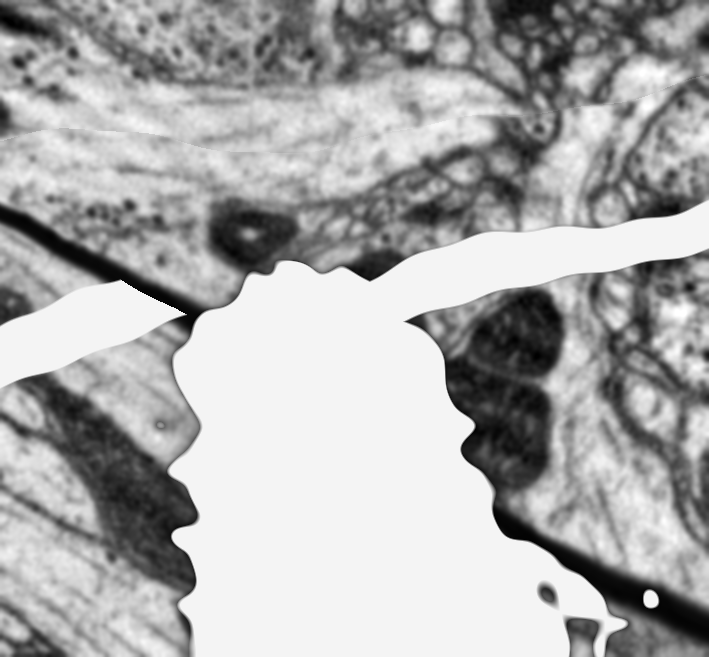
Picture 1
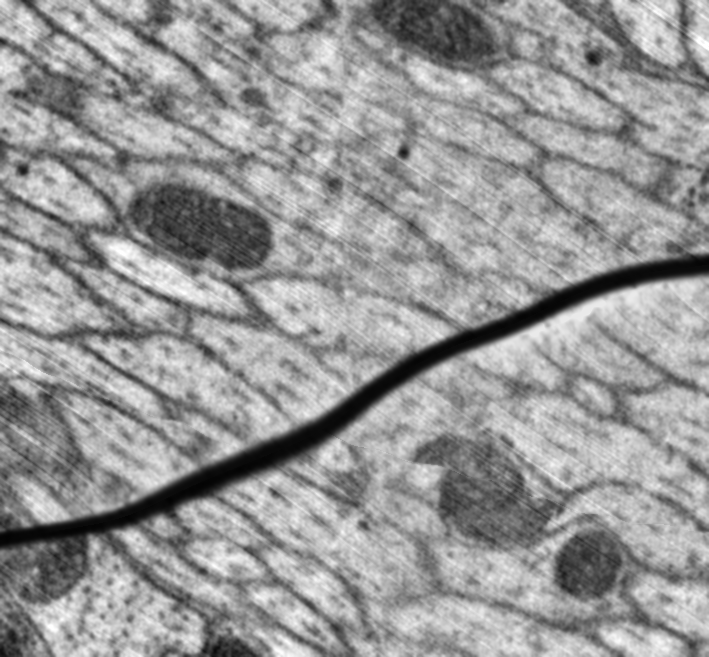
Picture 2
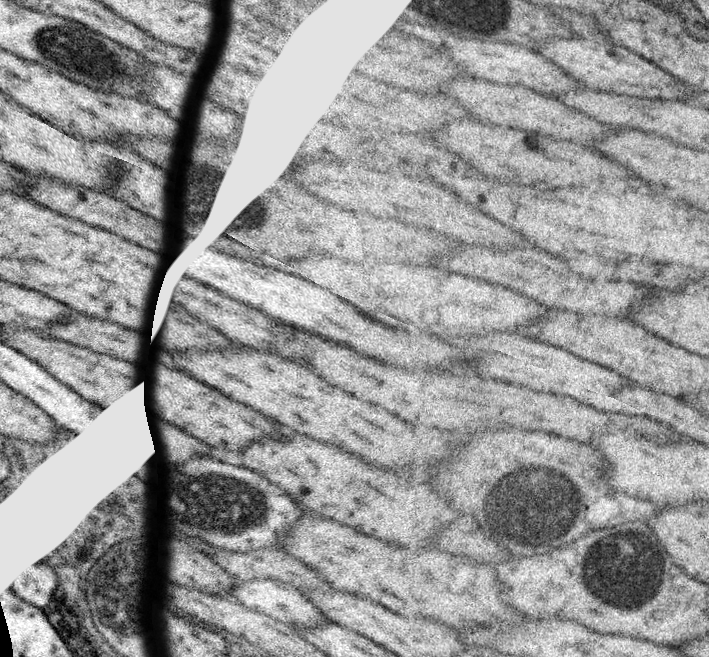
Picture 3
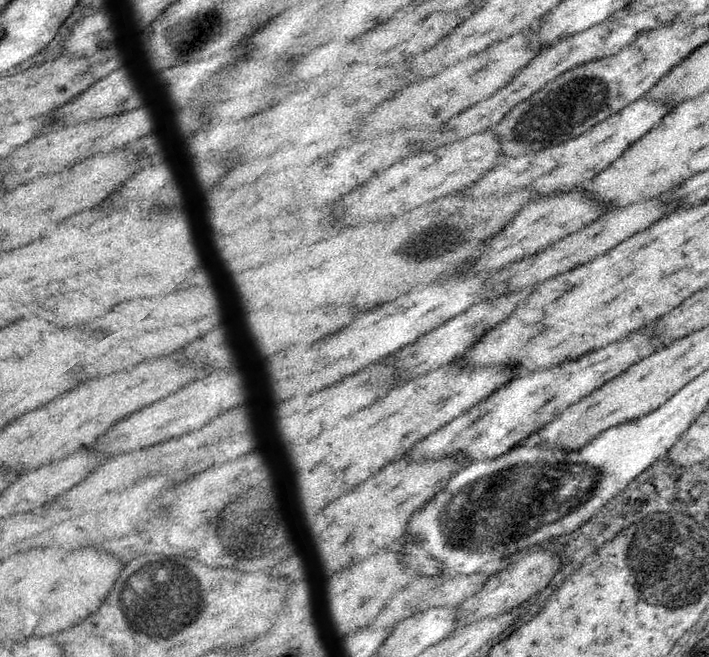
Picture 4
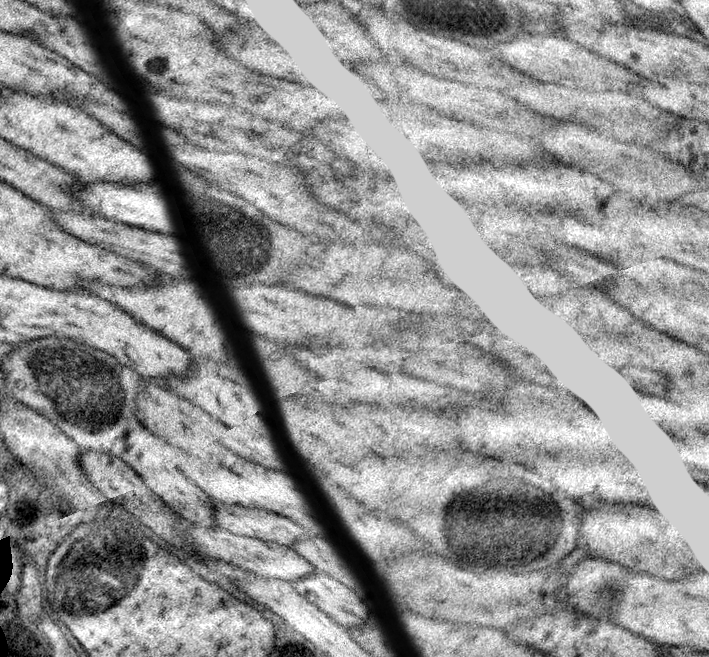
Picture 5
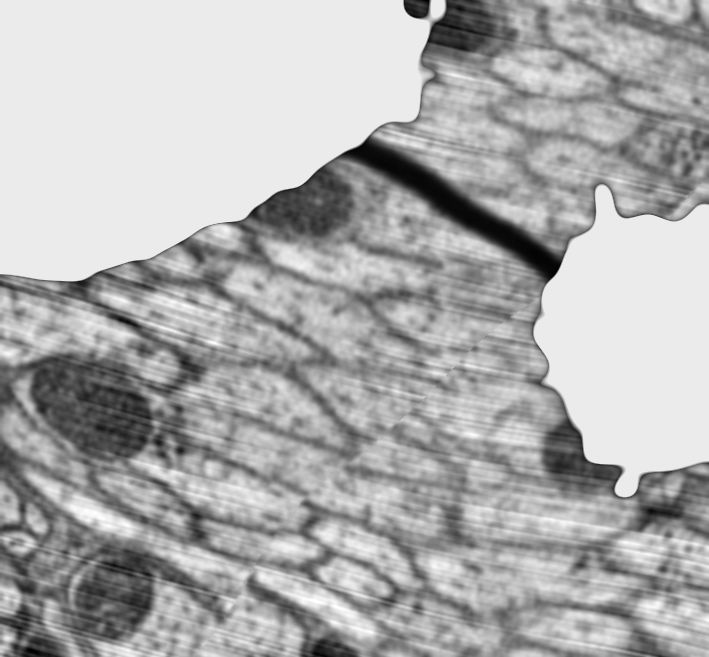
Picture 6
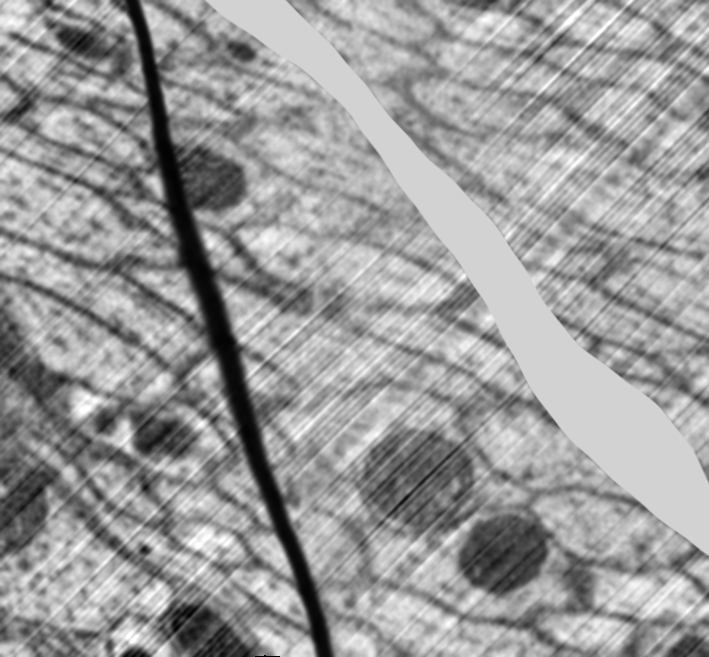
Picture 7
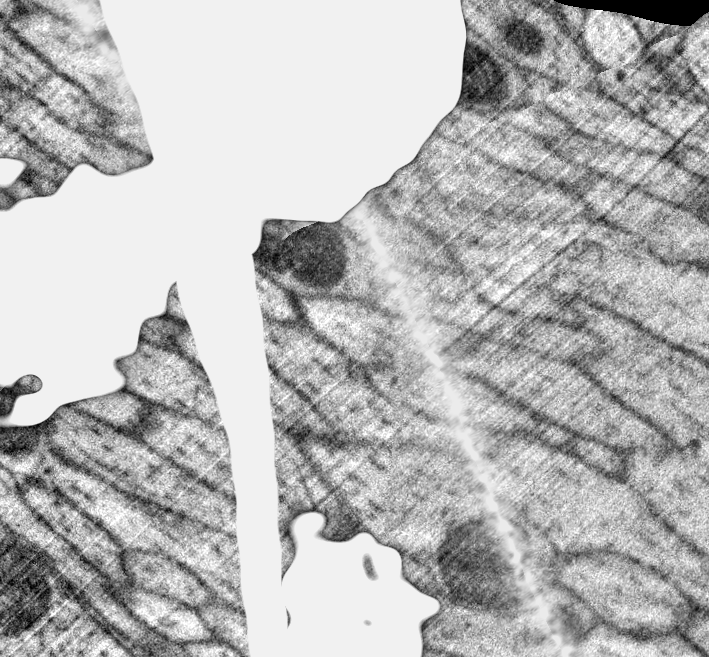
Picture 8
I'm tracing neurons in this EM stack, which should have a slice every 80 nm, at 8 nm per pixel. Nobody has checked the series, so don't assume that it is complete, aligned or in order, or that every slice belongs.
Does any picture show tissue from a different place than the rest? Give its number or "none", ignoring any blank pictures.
1

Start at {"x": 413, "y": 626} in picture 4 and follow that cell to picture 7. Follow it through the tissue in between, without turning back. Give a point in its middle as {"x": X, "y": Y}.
{"x": 216, "y": 544}

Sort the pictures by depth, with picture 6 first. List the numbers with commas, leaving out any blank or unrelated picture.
6, 5, 8, 2, 7, 3, 4

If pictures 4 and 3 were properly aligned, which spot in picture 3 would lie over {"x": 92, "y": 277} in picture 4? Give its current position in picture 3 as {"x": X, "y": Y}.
{"x": 672, "y": 252}

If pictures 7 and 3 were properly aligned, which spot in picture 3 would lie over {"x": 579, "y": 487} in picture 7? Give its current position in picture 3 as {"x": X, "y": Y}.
{"x": 688, "y": 492}

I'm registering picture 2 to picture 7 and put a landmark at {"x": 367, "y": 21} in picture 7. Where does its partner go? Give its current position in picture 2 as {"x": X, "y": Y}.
{"x": 360, "y": 92}

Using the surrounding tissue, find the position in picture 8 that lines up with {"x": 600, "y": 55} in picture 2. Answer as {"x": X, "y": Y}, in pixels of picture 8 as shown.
{"x": 663, "y": 90}

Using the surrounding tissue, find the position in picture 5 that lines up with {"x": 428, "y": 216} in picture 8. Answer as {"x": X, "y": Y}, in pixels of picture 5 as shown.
{"x": 396, "y": 207}

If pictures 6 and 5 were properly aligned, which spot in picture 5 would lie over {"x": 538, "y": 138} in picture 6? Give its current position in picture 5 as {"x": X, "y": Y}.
{"x": 532, "y": 119}

